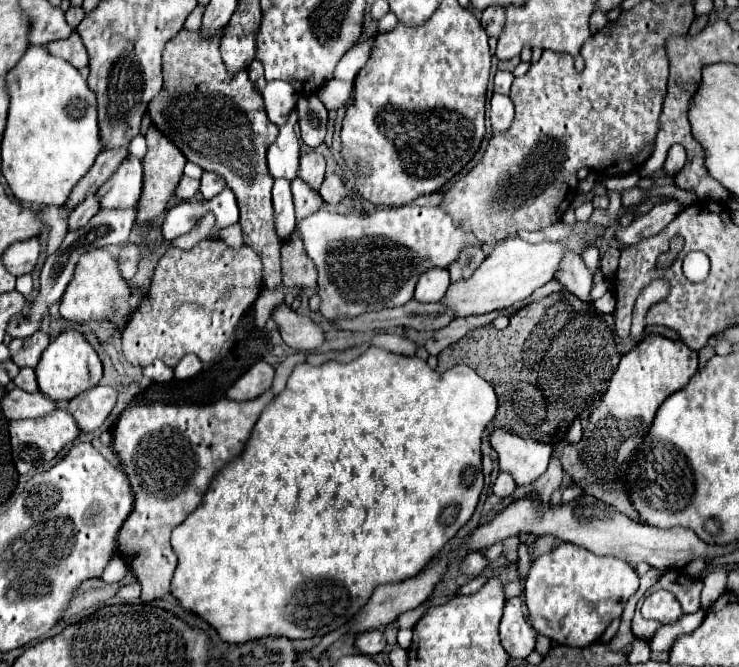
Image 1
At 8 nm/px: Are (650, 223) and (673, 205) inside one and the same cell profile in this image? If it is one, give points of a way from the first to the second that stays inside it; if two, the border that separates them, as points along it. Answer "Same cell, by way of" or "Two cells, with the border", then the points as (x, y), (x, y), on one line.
Same cell, by way of (662, 212)

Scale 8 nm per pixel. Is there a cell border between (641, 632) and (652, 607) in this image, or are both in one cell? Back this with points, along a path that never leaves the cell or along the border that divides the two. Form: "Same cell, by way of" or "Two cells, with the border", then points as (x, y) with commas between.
Two cells, with the border (640, 603), (641, 614), (646, 619), (657, 620), (657, 622), (660, 622), (661, 624)

